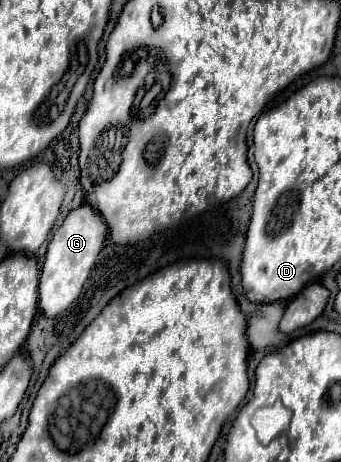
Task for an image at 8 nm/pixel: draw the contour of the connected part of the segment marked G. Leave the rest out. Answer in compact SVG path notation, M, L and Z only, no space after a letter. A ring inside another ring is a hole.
M83 203L65 217L63 225L55 231L53 239L49 241L39 279L39 309L47 317L57 317L81 295L81 289L89 277L91 267L97 261L105 237L107 225L101 213L97 213L97 209L93 209L89 203Z

